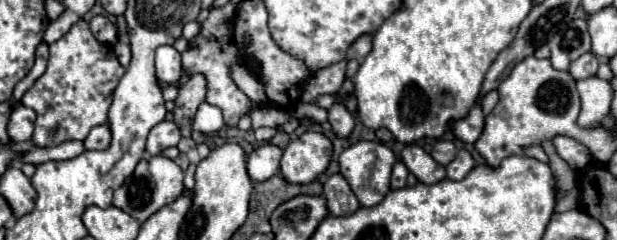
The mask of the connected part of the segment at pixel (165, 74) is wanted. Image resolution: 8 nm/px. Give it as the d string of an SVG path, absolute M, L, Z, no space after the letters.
M164 45L156 49L156 77L162 83L178 83L182 77L180 53L172 45Z

